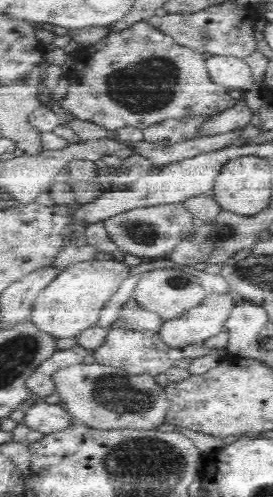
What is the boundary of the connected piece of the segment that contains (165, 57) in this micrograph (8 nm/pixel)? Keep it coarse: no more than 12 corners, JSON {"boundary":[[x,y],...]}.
{"boundary":[[147,20],[75,55],[62,107],[108,131],[238,102]]}

